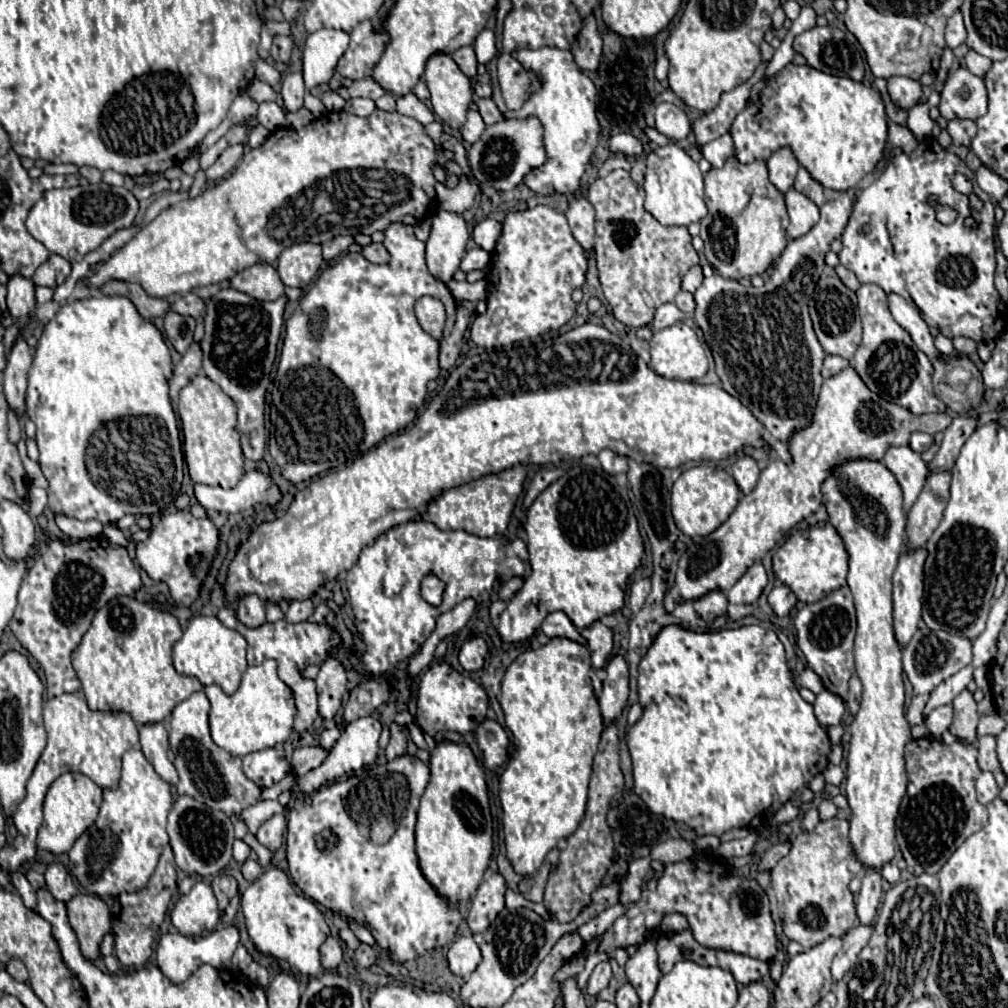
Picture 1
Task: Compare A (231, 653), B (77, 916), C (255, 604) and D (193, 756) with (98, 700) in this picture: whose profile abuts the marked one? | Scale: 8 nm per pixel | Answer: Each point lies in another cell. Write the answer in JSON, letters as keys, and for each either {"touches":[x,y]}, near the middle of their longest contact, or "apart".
{"A":{"touches":[176,669]},"B":"apart","C":"apart","D":{"touches":[182,700]}}

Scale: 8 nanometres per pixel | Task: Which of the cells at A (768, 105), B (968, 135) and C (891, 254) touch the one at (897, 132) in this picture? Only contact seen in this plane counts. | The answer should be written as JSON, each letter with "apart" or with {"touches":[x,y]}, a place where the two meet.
{"A":{"touches":[887,140]},"B":"apart","C":{"touches":[912,151]}}

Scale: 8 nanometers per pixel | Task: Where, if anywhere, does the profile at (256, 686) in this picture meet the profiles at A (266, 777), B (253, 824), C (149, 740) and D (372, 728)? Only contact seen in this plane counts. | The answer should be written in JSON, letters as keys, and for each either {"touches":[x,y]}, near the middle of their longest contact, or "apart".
{"A":{"touches":[262,750]},"B":"apart","C":"apart","D":"apart"}

